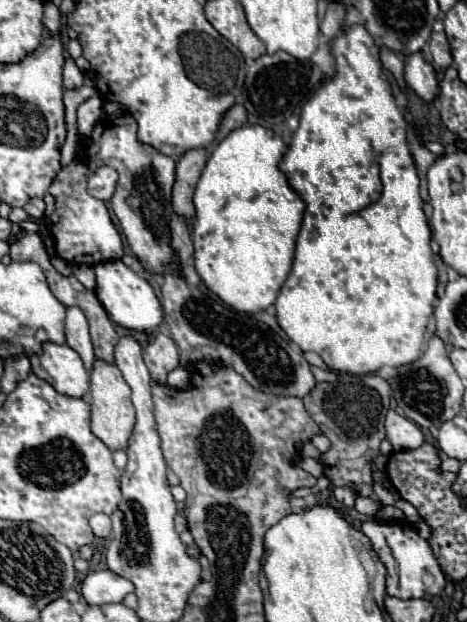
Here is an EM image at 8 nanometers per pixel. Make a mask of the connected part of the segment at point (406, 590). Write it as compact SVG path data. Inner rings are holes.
M373 518L369 519L368 522L364 522L360 526L360 530L362 530L364 536L368 536L376 556L384 562L384 566L388 570L388 574L386 574L386 594L388 596L402 598L402 600L408 600L408 598L430 600L432 596L438 596L444 590L446 580L444 580L444 574L442 574L442 570L440 570L440 566L438 566L438 562L432 554L432 548L424 538L418 536L418 532L412 526L378 522ZM390 550L392 550L392 554L390 554ZM394 560L398 562L398 568L396 568ZM398 576L400 576L400 588L398 588Z

